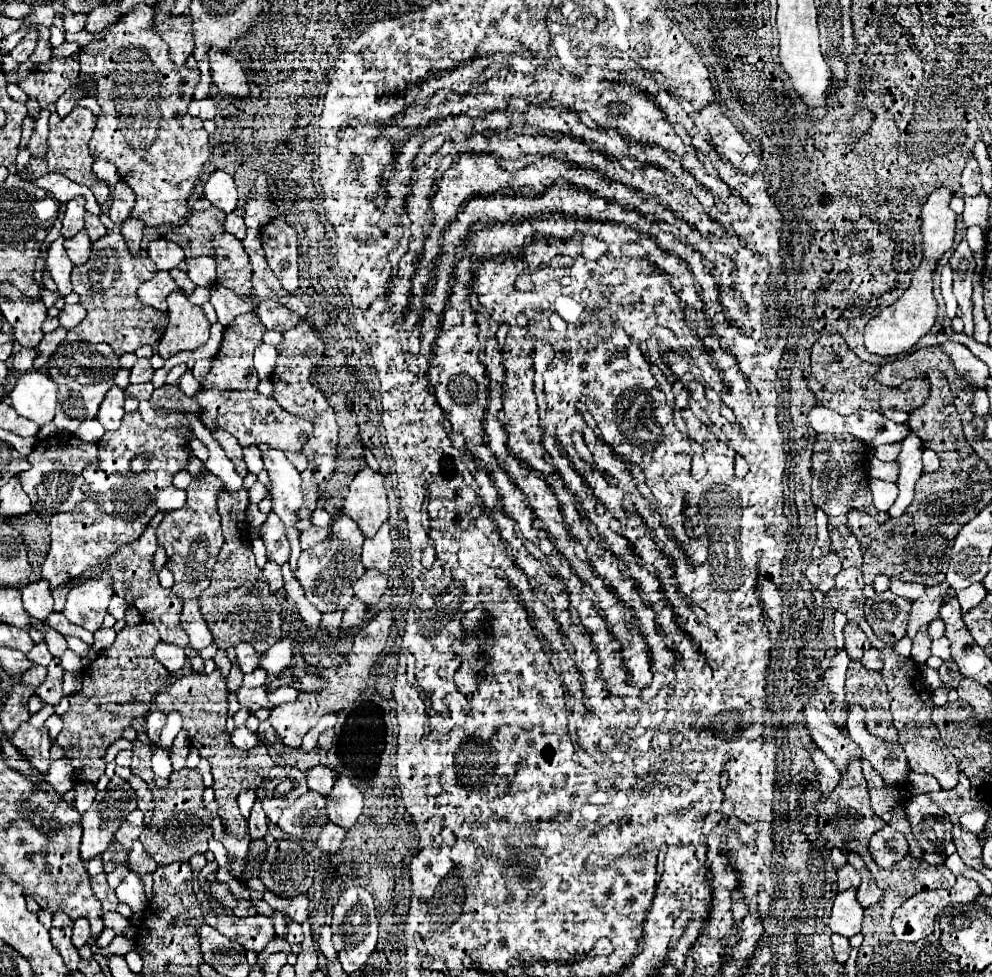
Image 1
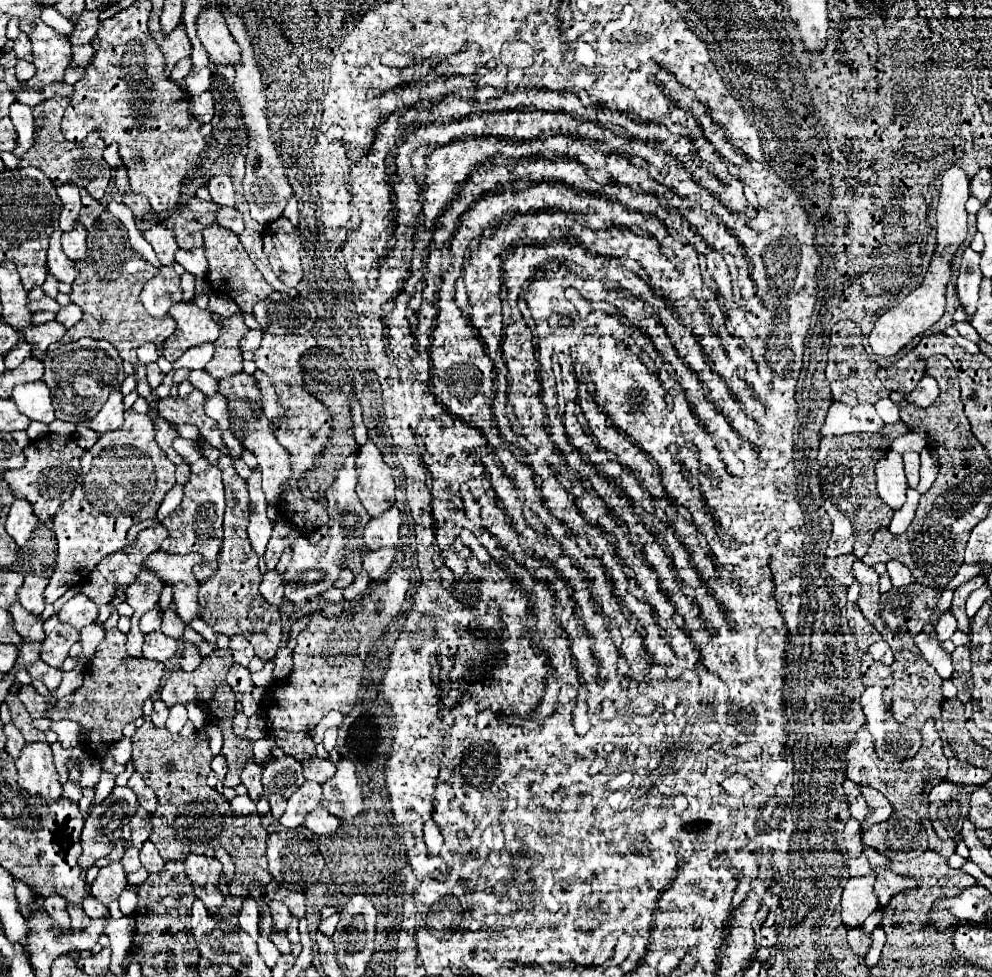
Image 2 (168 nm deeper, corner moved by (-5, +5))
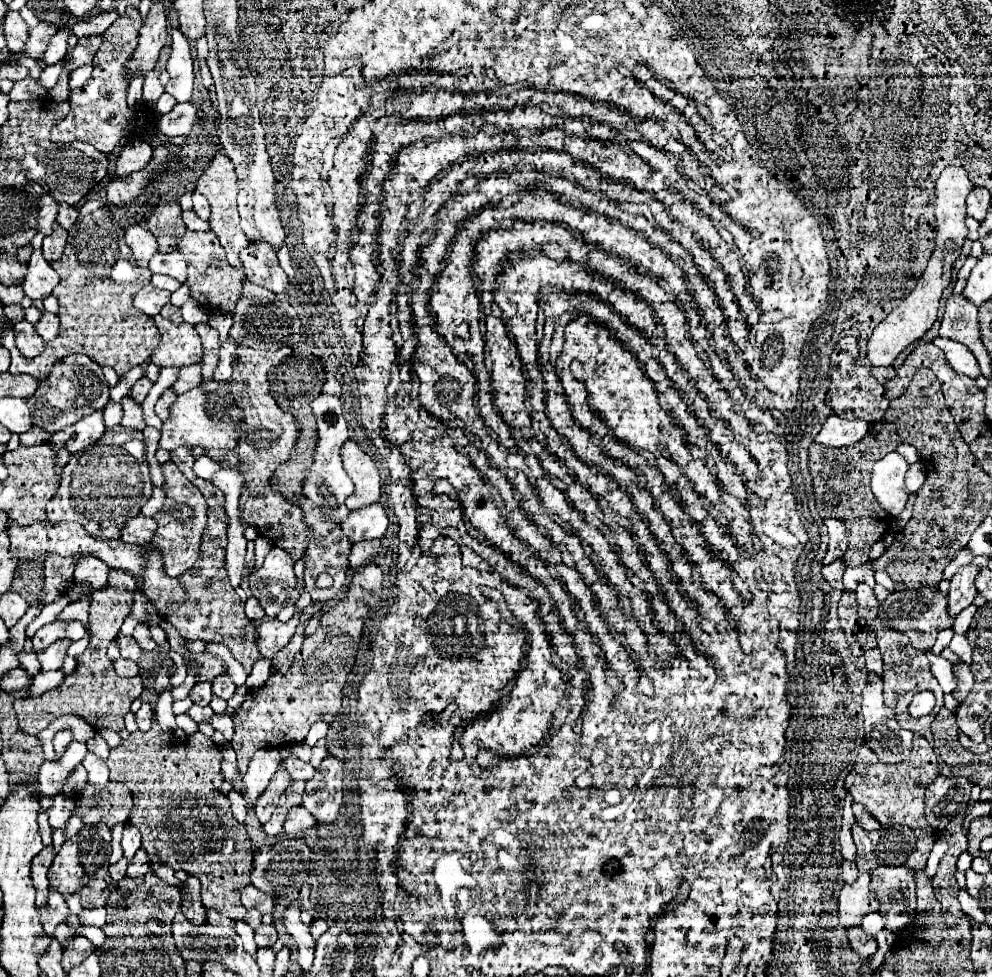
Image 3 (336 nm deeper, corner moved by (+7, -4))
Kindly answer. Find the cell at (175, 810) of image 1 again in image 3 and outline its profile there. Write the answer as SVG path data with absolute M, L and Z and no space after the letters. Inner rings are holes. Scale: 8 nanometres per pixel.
M155 724L149 732L137 730L129 734L127 740L121 740L121 744L111 750L107 766L111 770L111 780L127 784L135 798L129 822L141 830L141 848L145 848L149 858L157 858L173 870L187 870L195 876L215 876L209 880L209 900L203 900L203 904L228 918L243 920L247 908L241 904L239 894L251 884L249 870L253 862L253 848L245 826L233 818L229 800L211 784L211 778L221 768L221 758L221 748L201 732L177 738L175 734L161 734Z

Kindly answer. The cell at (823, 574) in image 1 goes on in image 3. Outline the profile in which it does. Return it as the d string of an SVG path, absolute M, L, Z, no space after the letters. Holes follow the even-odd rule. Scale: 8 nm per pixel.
M835 560L833 564L829 564L829 566L823 566L823 576L825 576L825 580L833 586L833 588L837 588L837 590L845 590L843 588L843 572L845 572L845 564L843 564L843 560Z

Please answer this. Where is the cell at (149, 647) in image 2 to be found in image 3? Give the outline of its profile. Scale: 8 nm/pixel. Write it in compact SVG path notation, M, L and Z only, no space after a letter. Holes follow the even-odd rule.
M121 634L121 636L117 638L117 642L119 642L119 648L121 648L121 656L123 656L123 658L129 658L129 660L133 660L133 662L139 662L139 658L143 656L143 648L135 642L135 638Z

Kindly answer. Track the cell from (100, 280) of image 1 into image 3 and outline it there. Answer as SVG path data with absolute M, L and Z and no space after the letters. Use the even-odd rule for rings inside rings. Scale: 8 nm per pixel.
M89 200L79 208L79 218L69 228L69 240L61 260L51 266L61 276L61 282L53 288L53 296L59 300L61 330L53 342L45 346L39 358L19 358L12 323L7 320L3 329L3 346L11 352L11 374L31 374L43 378L55 360L81 352L95 360L101 367L110 366L123 378L133 366L143 364L145 358L161 342L161 332L149 316L133 308L133 296L151 282L149 268L137 266L131 250L125 244L125 230L113 220L111 210L101 200ZM121 346L121 352L119 352ZM129 358L141 358L129 360Z

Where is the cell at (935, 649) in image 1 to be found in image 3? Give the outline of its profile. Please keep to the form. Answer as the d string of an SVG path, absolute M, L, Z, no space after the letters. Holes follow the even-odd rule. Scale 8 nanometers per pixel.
M955 634L953 640L951 640L951 644L949 644L949 648L951 648L963 662L967 662L967 664L971 662L971 646L969 646L969 642L967 642L965 636Z

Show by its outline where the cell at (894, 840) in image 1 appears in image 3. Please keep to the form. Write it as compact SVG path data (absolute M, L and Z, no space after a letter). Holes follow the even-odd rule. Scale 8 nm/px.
M853 824L853 840L857 846L857 868L869 872L877 866L901 866L915 852L915 832L909 826L889 824L875 832L867 832Z

